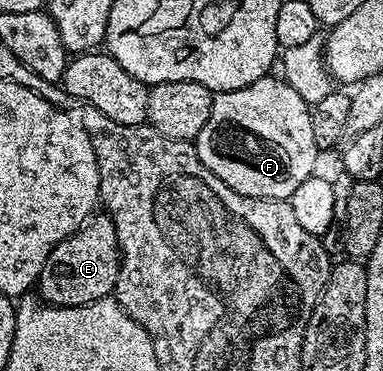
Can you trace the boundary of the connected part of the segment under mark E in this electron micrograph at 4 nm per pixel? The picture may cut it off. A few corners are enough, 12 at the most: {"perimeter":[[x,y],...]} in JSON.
{"perimeter":[[95,213],[47,254],[37,295],[83,307],[117,285],[117,229]]}

